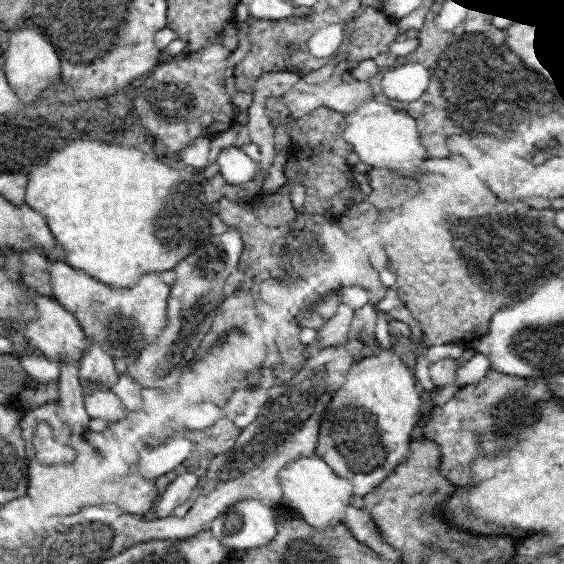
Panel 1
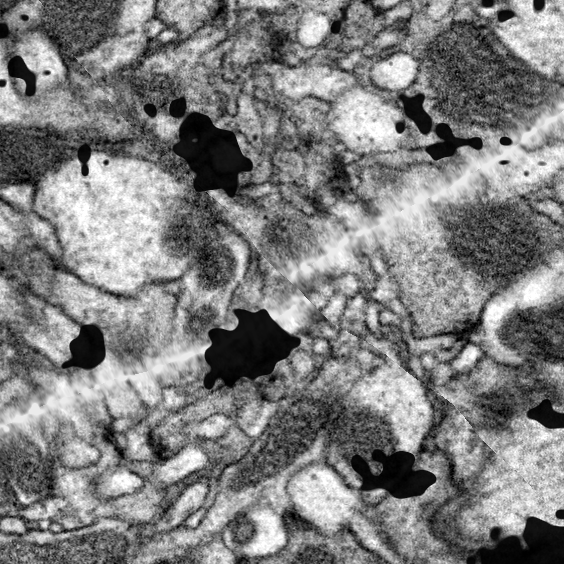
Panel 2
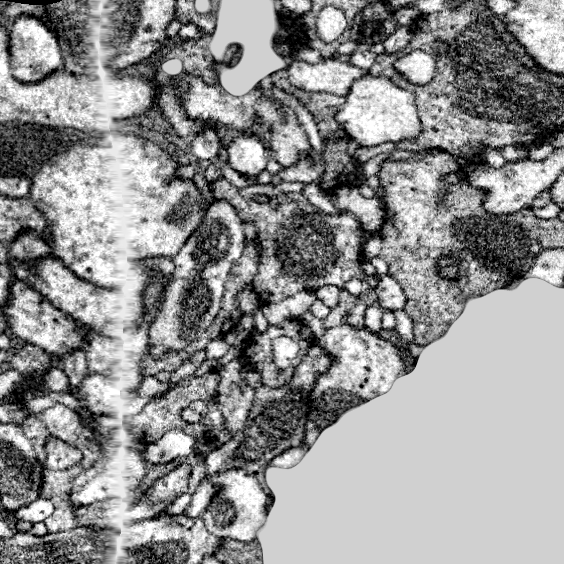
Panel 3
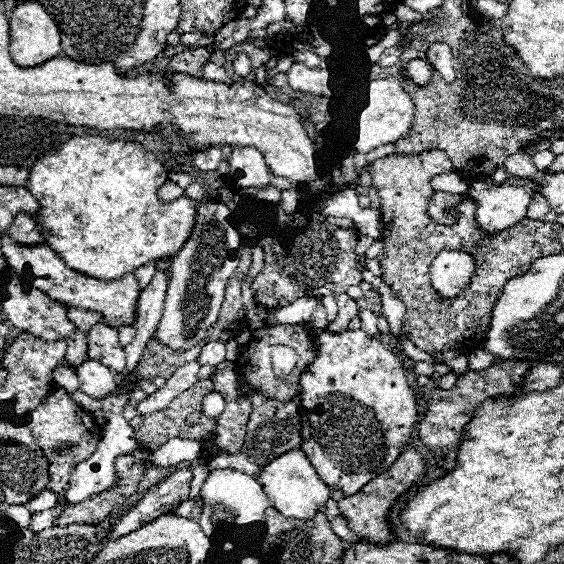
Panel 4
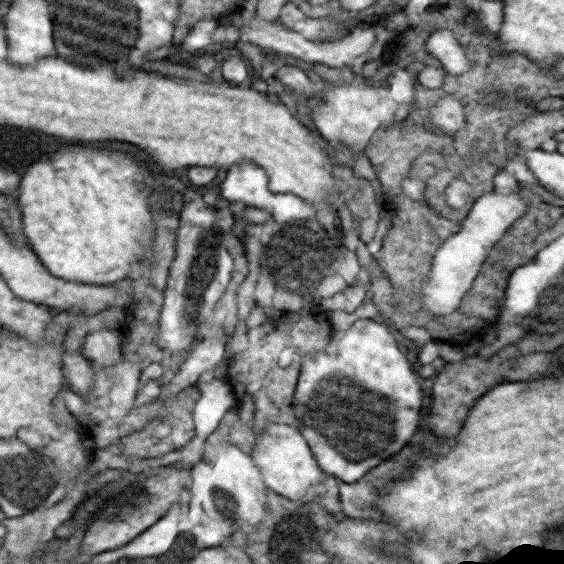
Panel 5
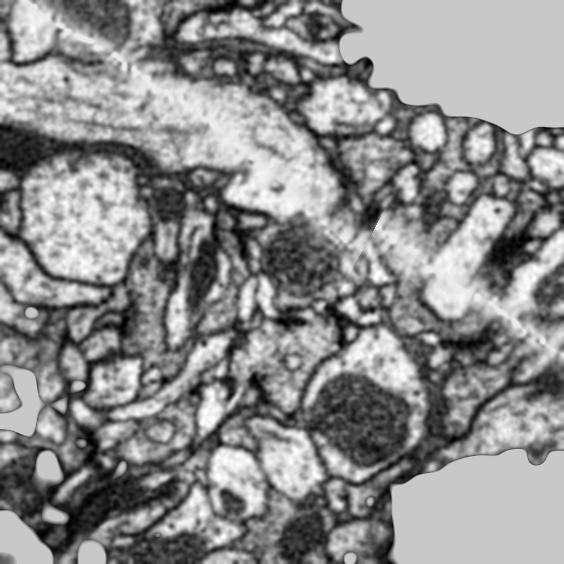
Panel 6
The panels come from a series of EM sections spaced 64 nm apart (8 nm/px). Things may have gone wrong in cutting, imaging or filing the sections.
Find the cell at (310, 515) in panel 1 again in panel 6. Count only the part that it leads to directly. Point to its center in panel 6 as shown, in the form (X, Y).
(286, 454)

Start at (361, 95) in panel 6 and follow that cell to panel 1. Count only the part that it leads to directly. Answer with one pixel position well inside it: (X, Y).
(384, 138)

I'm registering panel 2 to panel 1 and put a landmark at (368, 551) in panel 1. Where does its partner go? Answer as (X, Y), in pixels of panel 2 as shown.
(379, 561)

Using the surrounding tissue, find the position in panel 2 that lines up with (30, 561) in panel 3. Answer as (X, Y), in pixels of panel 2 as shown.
(47, 559)

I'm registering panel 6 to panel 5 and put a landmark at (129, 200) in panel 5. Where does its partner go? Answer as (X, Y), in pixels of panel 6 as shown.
(130, 203)

